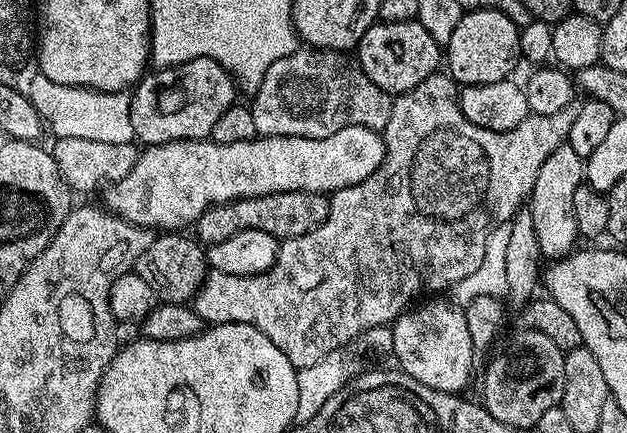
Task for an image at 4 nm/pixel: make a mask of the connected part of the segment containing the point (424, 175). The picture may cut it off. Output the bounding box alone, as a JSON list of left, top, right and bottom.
[191,71,577,370]

